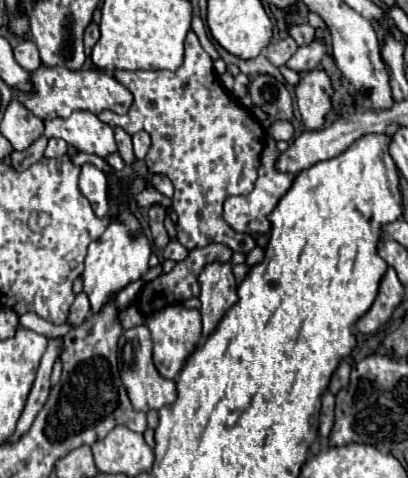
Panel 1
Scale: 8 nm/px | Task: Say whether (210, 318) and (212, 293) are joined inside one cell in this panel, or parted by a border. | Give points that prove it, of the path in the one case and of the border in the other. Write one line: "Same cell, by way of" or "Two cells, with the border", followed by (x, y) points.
Same cell, by way of (211, 317)

